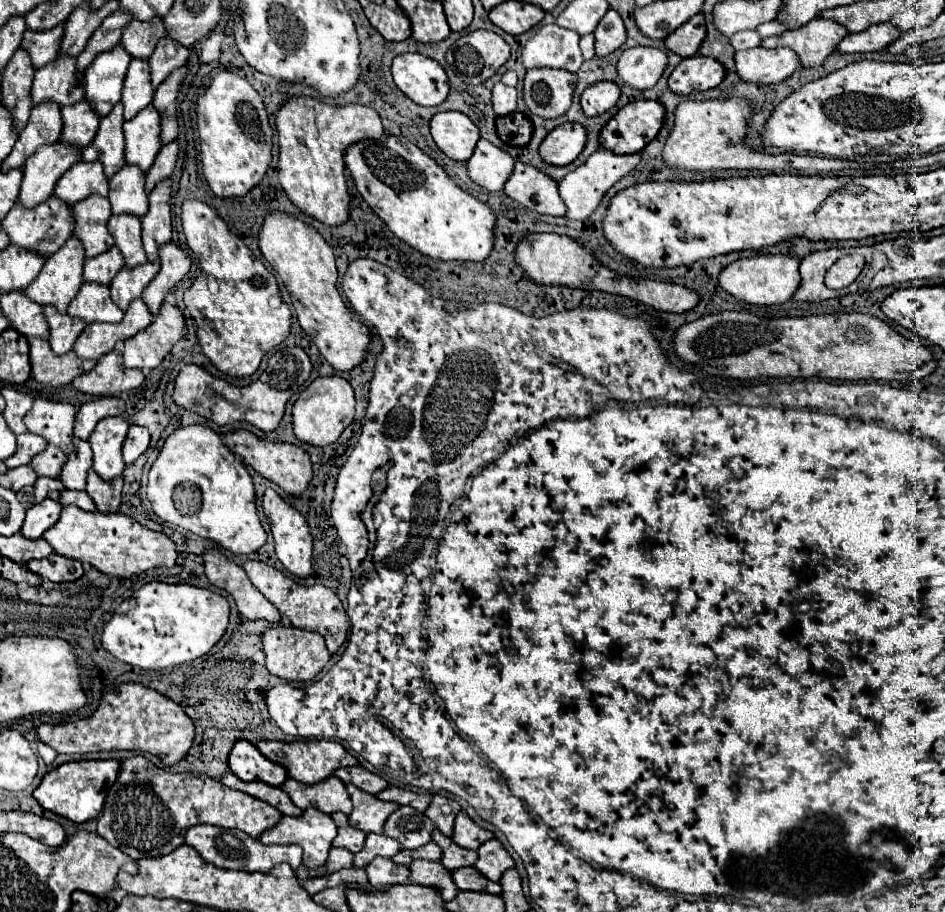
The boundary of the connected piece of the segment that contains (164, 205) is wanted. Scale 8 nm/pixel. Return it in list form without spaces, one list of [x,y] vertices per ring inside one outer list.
[[[161,181],[149,193],[149,211],[143,223],[143,247],[149,261],[159,259],[159,247],[171,241],[171,181]]]

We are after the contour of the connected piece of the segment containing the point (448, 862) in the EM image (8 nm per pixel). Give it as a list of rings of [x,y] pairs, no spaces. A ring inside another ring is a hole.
[[[439,829],[433,831],[433,841],[443,849],[443,857],[441,857],[441,863],[445,869],[449,871],[455,871],[459,867],[465,867],[465,865],[475,865],[477,861],[477,851],[471,851],[471,849],[463,849],[459,845],[455,845],[455,841],[451,841],[451,837],[439,833]]]

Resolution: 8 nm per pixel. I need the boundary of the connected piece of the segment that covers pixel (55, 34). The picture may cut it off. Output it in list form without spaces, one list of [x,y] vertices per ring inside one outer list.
[[[63,25],[51,29],[51,31],[25,31],[21,49],[25,49],[33,61],[35,69],[41,69],[43,65],[51,63],[59,51],[63,35]]]

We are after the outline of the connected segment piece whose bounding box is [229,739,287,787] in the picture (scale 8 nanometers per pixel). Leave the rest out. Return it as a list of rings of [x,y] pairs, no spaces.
[[[237,741],[229,755],[231,771],[243,781],[263,781],[279,787],[283,779],[287,779],[287,771],[279,763],[271,763],[261,751],[249,741]]]

